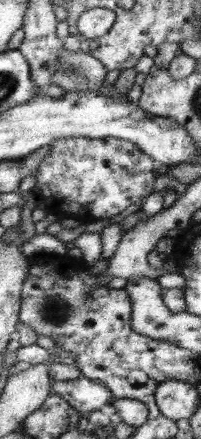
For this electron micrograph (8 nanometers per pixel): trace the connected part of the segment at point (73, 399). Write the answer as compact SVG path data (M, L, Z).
M85 377L76 380L52 381L49 390L56 396L64 397L78 412L86 414L113 404L113 396L106 386Z

